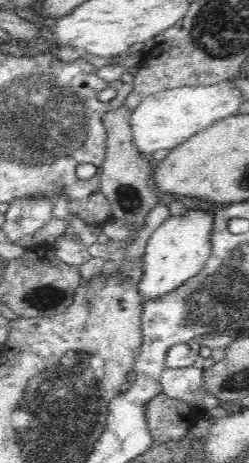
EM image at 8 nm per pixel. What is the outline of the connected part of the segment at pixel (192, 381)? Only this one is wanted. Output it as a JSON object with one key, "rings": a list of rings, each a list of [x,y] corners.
{"rings":[[[191,365],[185,368],[165,367],[160,376],[162,392],[171,399],[183,400],[186,404],[199,408],[213,409],[221,401],[209,395],[202,384],[202,369]]]}

